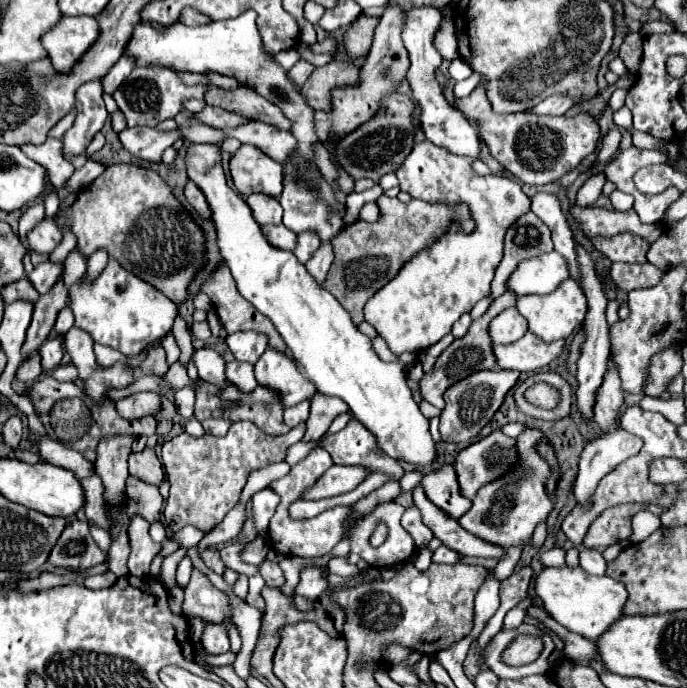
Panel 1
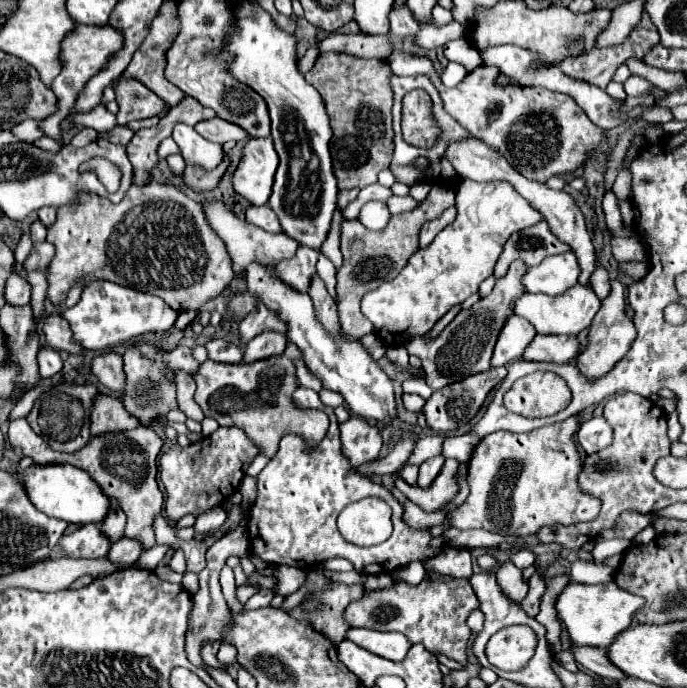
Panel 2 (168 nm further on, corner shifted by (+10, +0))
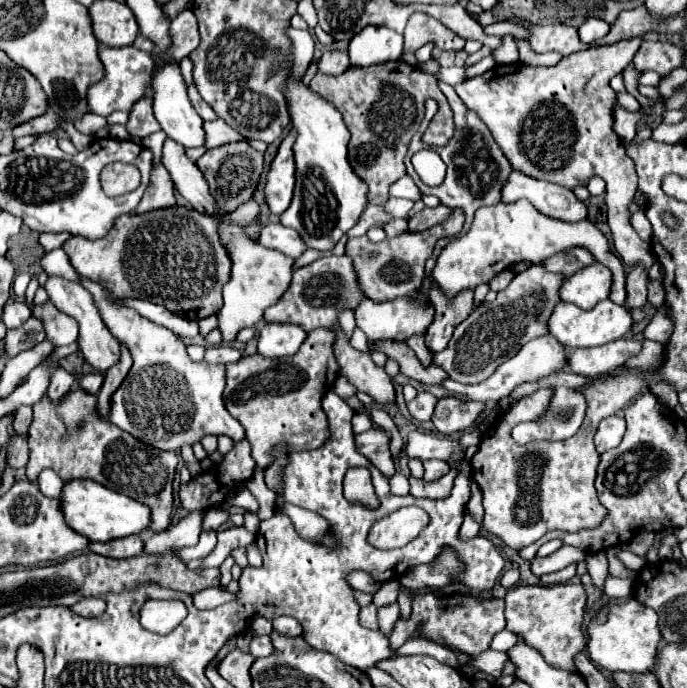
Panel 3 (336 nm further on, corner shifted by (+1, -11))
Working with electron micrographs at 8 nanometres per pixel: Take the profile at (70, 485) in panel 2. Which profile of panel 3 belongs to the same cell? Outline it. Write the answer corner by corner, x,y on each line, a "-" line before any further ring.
73,479
63,485
61,491
61,511
67,525
89,541
111,541
127,537
131,533
141,533
151,523
151,511
143,503
129,499
117,491
111,491
91,479

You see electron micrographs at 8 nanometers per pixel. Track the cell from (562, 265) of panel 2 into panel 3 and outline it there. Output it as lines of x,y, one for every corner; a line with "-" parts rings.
593,263
565,277
559,287
559,297
581,309
591,309
599,299
607,299
609,285
611,271
601,263

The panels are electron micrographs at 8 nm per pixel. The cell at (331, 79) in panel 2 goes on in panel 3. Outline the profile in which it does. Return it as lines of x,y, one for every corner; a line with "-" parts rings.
387,61
369,67
349,67
341,75
317,73
309,85
319,95
329,97
343,113
343,121
351,133
349,163
355,175
367,183
369,203
383,205
389,199
389,185
405,175
403,157
423,119
425,99
443,97
437,79
405,61

